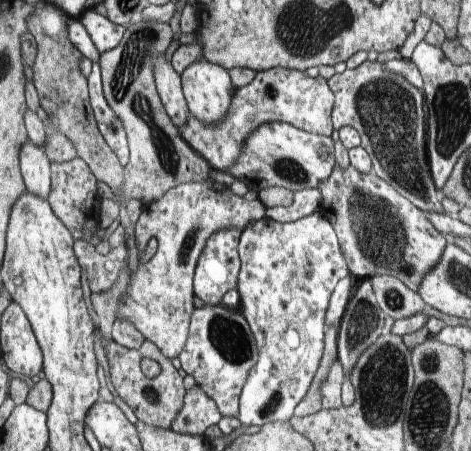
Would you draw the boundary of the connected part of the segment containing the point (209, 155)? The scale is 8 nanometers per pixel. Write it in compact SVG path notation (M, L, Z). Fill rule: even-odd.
M272 68L256 72L248 85L235 90L231 109L228 110L224 122L218 125L206 124L190 113L188 121L179 130L187 143L199 152L213 169L226 172L228 167L234 166L238 161L248 135L264 123L286 122L304 131L331 137L334 129L334 105L335 92L322 76L313 78L305 71Z

